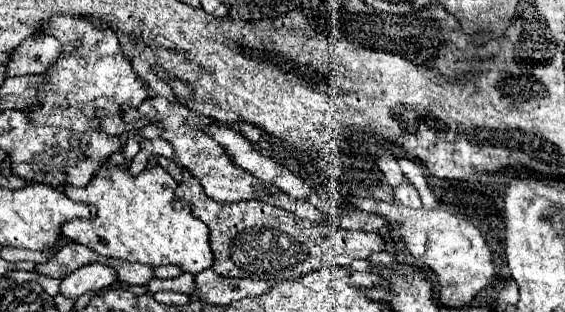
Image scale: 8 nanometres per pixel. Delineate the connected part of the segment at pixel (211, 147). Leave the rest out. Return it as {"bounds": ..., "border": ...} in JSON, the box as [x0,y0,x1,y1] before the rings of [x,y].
{"bounds":[124,98,308,218],"border":[[[148,98],[142,106],[138,108],[126,108],[124,110],[126,114],[126,120],[128,122],[134,122],[138,118],[152,118],[156,120],[162,128],[164,128],[164,134],[162,138],[166,138],[168,142],[172,142],[174,150],[176,150],[176,160],[194,176],[200,180],[200,184],[208,190],[208,196],[212,200],[218,200],[218,202],[240,202],[240,200],[264,200],[264,202],[270,202],[278,208],[284,208],[288,212],[294,212],[296,216],[302,216],[306,218],[304,214],[308,212],[306,208],[300,208],[300,200],[294,200],[286,194],[270,194],[270,188],[260,188],[260,186],[250,186],[250,180],[254,178],[252,174],[246,174],[242,168],[234,166],[230,154],[226,154],[226,150],[222,150],[222,146],[218,146],[218,142],[212,142],[210,134],[206,132],[206,126],[212,126],[216,124],[212,118],[208,116],[202,116],[202,114],[196,114],[194,110],[186,108],[184,104],[180,104],[178,100],[174,102],[168,102],[166,98]]]}

